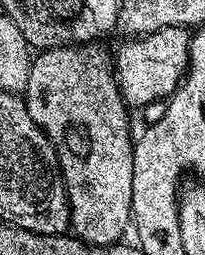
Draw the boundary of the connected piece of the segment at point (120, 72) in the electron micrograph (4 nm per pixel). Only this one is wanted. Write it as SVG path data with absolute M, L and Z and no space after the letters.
M167 26L153 34L124 41L128 42L117 48L116 58L114 54L114 73L125 106L143 108L152 102L171 98L188 72L189 31L182 26Z

